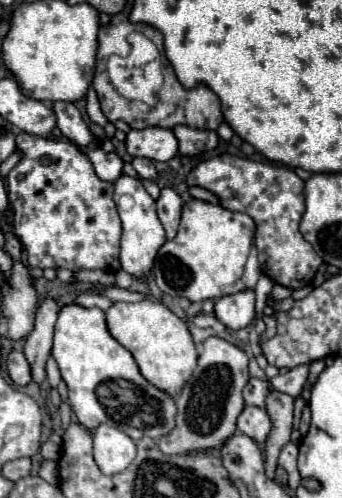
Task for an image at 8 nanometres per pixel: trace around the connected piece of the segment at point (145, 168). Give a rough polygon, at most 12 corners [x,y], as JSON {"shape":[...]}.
{"shape":[[132,159],[132,167],[142,179],[156,179],[150,159]]}

